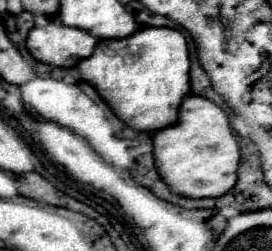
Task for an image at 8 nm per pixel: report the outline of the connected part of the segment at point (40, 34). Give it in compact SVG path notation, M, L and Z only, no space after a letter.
M50 21L44 27L30 29L26 49L42 63L54 67L76 67L78 61L94 53L96 43L98 39L82 29L66 27L60 21Z

